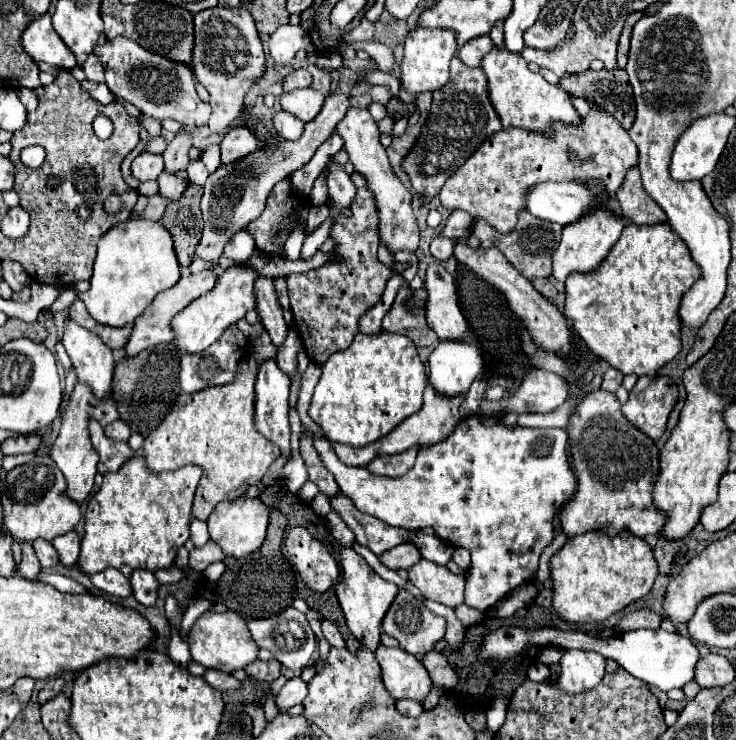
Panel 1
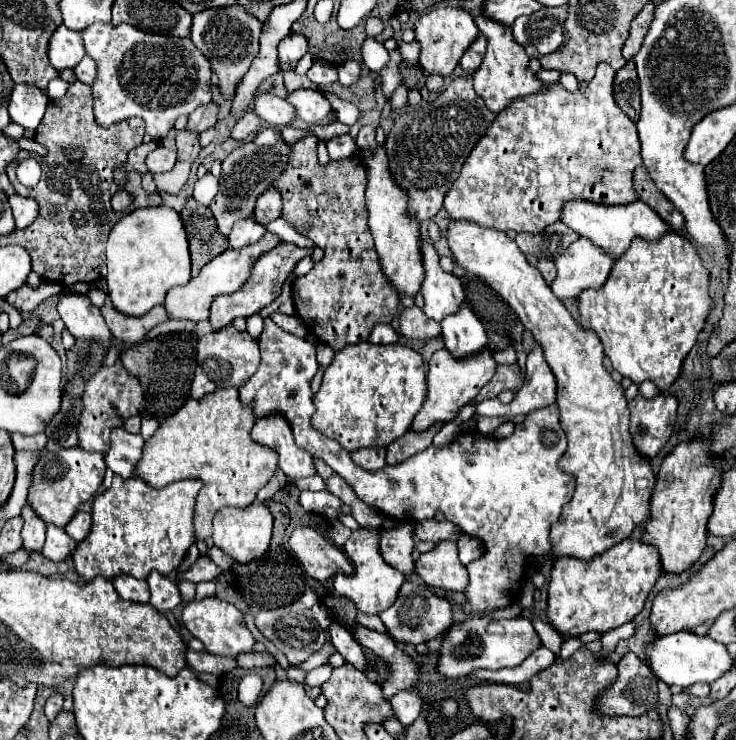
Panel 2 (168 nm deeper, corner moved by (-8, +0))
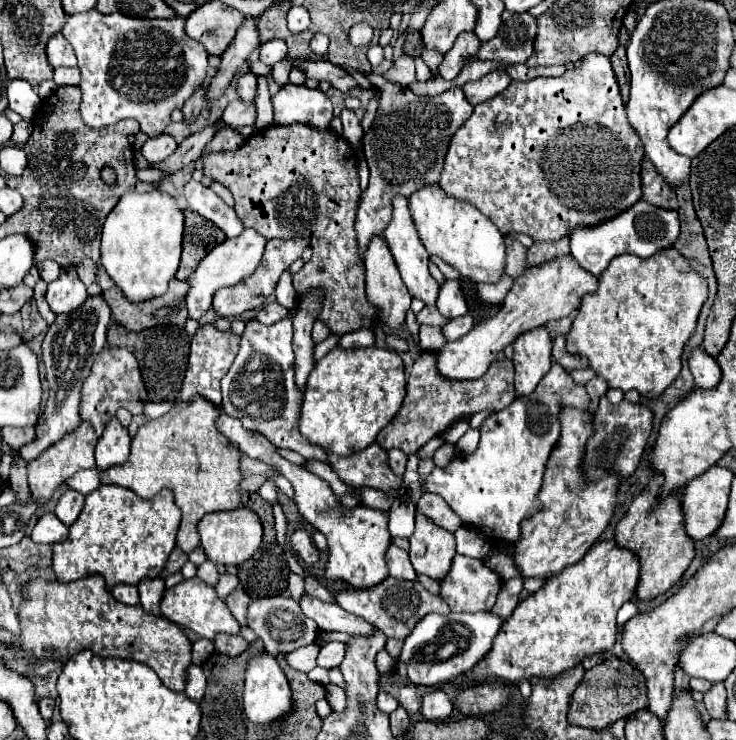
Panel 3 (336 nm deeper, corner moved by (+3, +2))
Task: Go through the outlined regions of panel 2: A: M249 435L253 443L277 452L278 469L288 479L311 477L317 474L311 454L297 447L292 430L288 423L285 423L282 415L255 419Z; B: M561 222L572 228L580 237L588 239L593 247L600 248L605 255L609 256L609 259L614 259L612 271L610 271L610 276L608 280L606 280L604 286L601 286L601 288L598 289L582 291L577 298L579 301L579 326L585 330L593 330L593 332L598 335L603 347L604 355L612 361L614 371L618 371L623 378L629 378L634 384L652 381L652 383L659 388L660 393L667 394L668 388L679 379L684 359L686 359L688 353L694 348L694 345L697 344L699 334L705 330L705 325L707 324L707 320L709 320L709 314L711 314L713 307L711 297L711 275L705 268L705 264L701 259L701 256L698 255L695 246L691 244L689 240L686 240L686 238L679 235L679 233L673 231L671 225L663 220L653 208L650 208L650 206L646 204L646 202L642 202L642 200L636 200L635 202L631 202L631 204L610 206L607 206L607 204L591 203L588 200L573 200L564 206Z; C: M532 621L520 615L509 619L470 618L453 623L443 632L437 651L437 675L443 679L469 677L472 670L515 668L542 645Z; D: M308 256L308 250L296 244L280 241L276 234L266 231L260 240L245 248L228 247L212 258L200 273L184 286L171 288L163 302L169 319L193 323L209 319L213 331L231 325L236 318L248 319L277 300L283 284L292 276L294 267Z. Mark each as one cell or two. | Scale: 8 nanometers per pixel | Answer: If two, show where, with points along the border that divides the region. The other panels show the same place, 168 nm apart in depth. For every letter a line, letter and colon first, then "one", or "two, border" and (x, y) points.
A: one
B: two, border (672, 231), (657, 242), (646, 242), (637, 238), (626, 252), (614, 261)
C: one
D: two, border (281, 241), (254, 263), (249, 277), (238, 290), (218, 295), (211, 302), (209, 318)

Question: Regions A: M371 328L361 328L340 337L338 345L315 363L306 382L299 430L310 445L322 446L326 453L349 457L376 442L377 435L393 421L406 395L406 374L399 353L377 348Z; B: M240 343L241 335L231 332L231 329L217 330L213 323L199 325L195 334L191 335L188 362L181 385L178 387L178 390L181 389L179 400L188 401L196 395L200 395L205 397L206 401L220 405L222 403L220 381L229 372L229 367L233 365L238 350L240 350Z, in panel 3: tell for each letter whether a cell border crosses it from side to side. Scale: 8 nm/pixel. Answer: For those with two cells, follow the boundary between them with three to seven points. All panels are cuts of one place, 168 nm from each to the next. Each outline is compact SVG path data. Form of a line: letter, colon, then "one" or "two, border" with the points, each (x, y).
A: two, border (337, 345), (345, 348), (373, 345)
B: one

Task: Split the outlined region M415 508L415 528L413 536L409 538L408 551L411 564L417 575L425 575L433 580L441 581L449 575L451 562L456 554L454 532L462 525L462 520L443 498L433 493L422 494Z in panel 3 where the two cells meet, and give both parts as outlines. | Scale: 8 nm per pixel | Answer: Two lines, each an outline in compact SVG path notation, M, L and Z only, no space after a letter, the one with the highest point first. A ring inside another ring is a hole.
M422 494L415 508L416 513L422 514L424 518L429 518L430 522L451 533L456 532L462 525L462 520L456 511L451 510L447 502L436 494Z
M416 513L413 536L409 538L409 557L417 575L441 581L449 575L456 554L454 533L436 526Z

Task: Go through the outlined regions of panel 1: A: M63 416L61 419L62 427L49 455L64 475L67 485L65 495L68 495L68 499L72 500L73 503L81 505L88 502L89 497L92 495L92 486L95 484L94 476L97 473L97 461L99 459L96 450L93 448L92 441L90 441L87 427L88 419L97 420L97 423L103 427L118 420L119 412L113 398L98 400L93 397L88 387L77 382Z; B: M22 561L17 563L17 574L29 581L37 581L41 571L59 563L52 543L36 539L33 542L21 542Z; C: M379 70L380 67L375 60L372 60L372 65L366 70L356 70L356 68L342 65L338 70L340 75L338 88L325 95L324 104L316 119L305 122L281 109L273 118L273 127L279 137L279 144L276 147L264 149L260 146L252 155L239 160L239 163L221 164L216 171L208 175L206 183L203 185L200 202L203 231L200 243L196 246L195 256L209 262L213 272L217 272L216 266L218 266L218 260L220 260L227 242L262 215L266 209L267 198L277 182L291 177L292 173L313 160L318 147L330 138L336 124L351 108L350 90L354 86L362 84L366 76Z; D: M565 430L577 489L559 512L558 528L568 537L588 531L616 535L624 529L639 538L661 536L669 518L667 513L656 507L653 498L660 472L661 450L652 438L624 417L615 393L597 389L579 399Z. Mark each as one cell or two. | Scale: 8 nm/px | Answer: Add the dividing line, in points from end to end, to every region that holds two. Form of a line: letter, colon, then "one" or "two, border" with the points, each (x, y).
A: one
B: two, border (31, 542), (32, 550), (43, 569)
C: two, border (306, 122), (303, 132), (298, 139), (293, 141), (283, 138), (279, 139)
D: one

